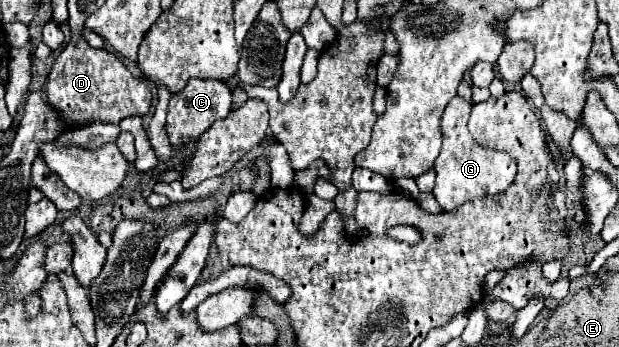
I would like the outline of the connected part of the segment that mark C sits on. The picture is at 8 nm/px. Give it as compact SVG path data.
M194 78L190 80L190 84L178 92L172 94L170 104L168 104L168 116L166 116L166 136L170 140L170 146L174 148L186 148L186 144L196 142L196 138L200 138L216 120L226 118L230 114L232 106L232 92L228 90L228 86L224 82L218 80L202 80L202 78Z

